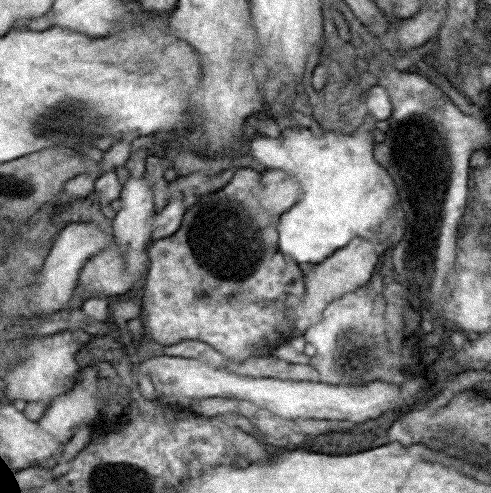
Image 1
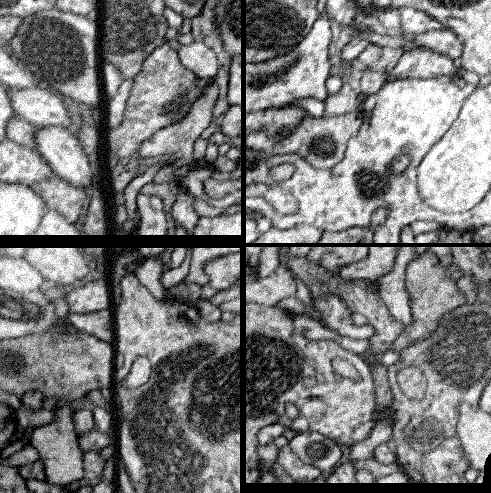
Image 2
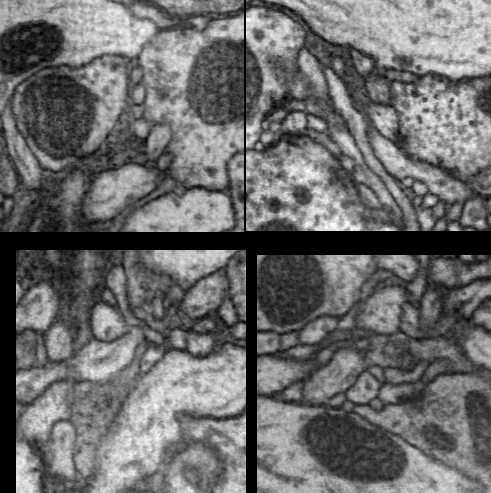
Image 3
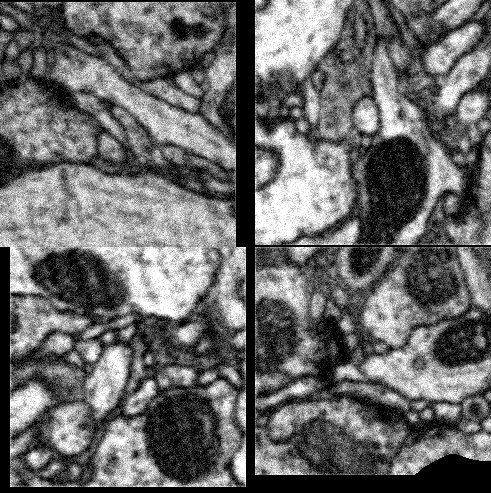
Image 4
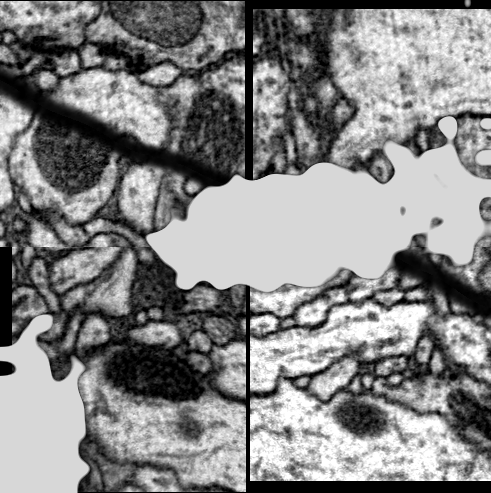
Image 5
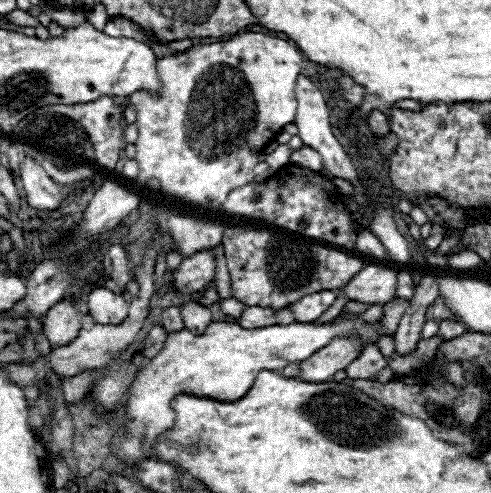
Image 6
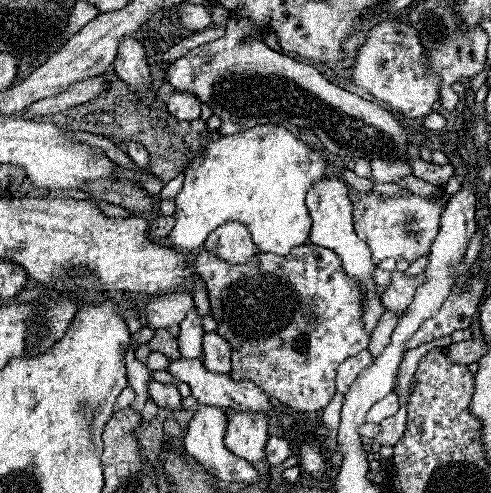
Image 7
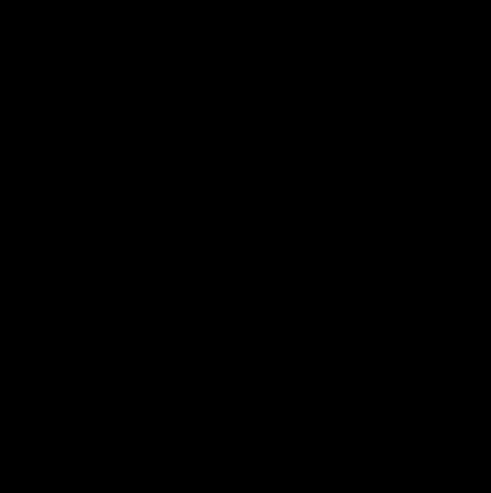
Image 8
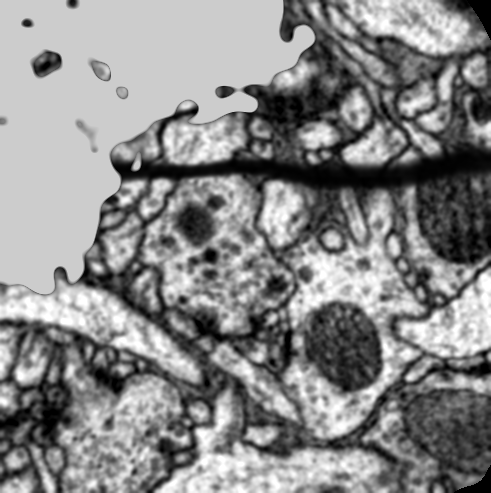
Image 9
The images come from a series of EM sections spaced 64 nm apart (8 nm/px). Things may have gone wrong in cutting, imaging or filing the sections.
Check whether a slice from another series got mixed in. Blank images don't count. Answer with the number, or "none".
2

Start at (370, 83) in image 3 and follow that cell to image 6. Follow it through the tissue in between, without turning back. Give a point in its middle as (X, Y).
(378, 122)

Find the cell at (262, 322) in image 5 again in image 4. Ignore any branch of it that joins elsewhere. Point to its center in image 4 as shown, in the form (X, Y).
(183, 376)

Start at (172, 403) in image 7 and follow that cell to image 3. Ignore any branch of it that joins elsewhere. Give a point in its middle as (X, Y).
(367, 388)

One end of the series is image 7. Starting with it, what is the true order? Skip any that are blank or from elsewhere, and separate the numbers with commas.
7, 1, 4, 3, 6, 9, 5

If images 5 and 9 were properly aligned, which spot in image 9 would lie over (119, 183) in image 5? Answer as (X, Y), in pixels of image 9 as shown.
(399, 198)

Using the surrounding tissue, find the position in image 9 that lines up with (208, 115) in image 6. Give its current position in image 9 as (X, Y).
(354, 338)

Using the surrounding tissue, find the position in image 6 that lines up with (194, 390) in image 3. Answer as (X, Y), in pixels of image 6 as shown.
(194, 374)

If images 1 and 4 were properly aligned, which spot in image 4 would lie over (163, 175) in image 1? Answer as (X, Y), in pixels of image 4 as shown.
(143, 358)

